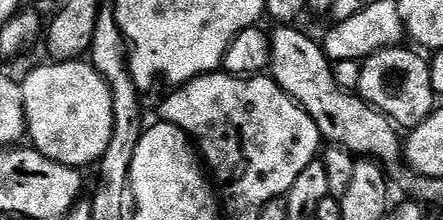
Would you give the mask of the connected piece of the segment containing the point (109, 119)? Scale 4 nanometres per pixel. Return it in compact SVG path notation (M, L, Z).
M79 59L66 61L47 61L44 67L35 67L24 79L23 109L27 118L27 135L32 139L34 150L45 157L57 161L66 167L83 169L86 163L98 164L105 149L109 149L109 141L113 137L113 101L107 82L97 73L90 62Z

